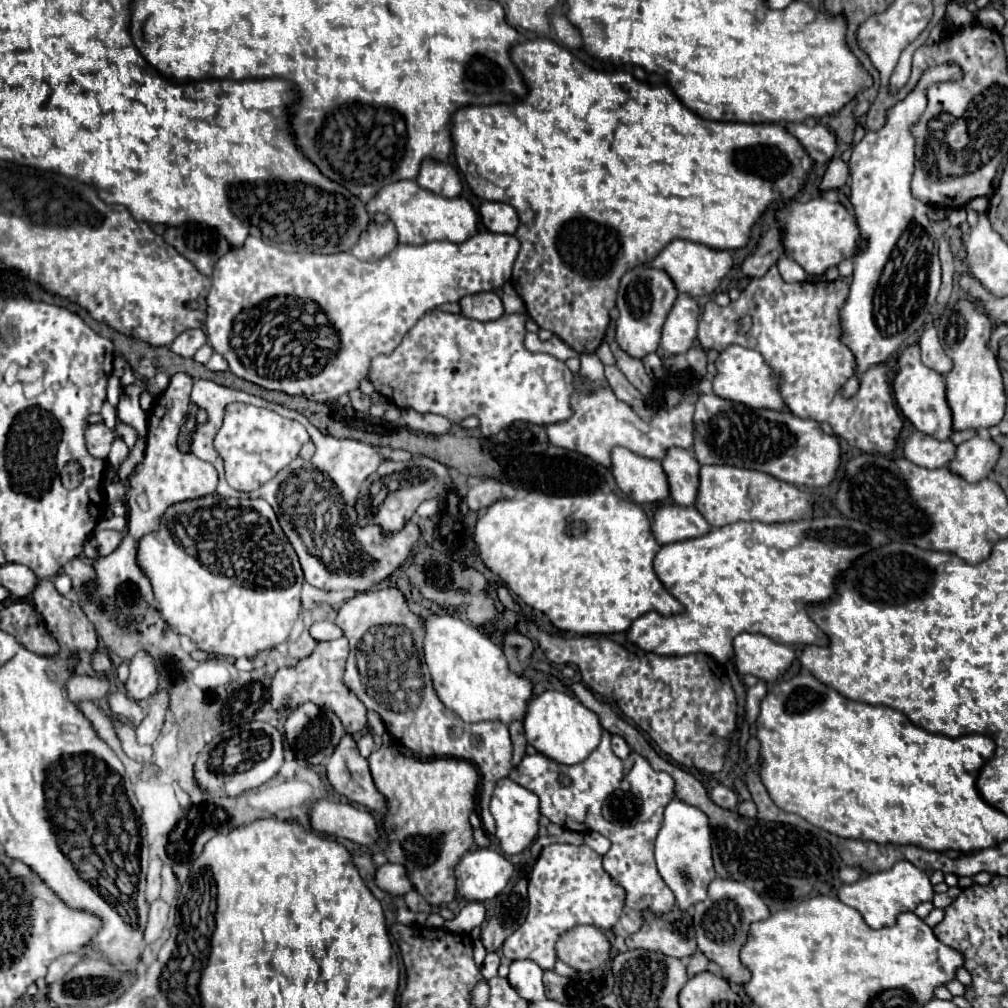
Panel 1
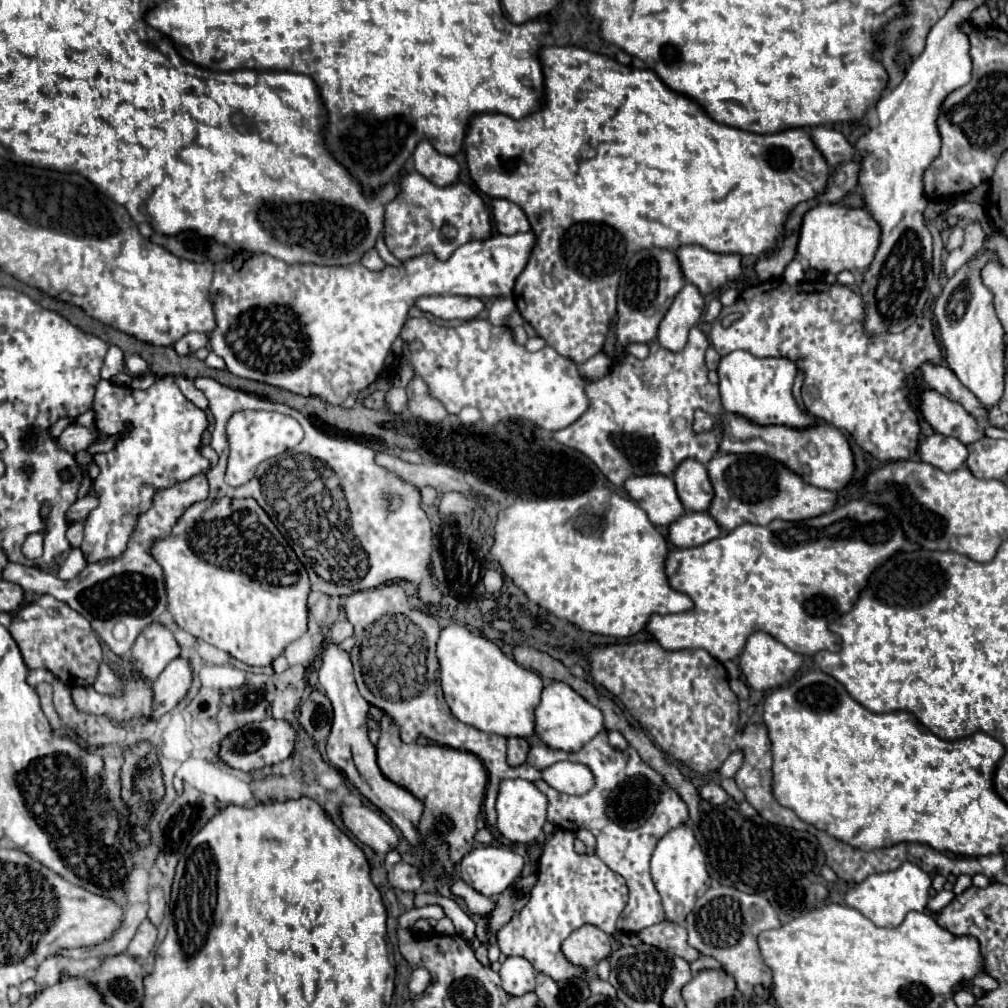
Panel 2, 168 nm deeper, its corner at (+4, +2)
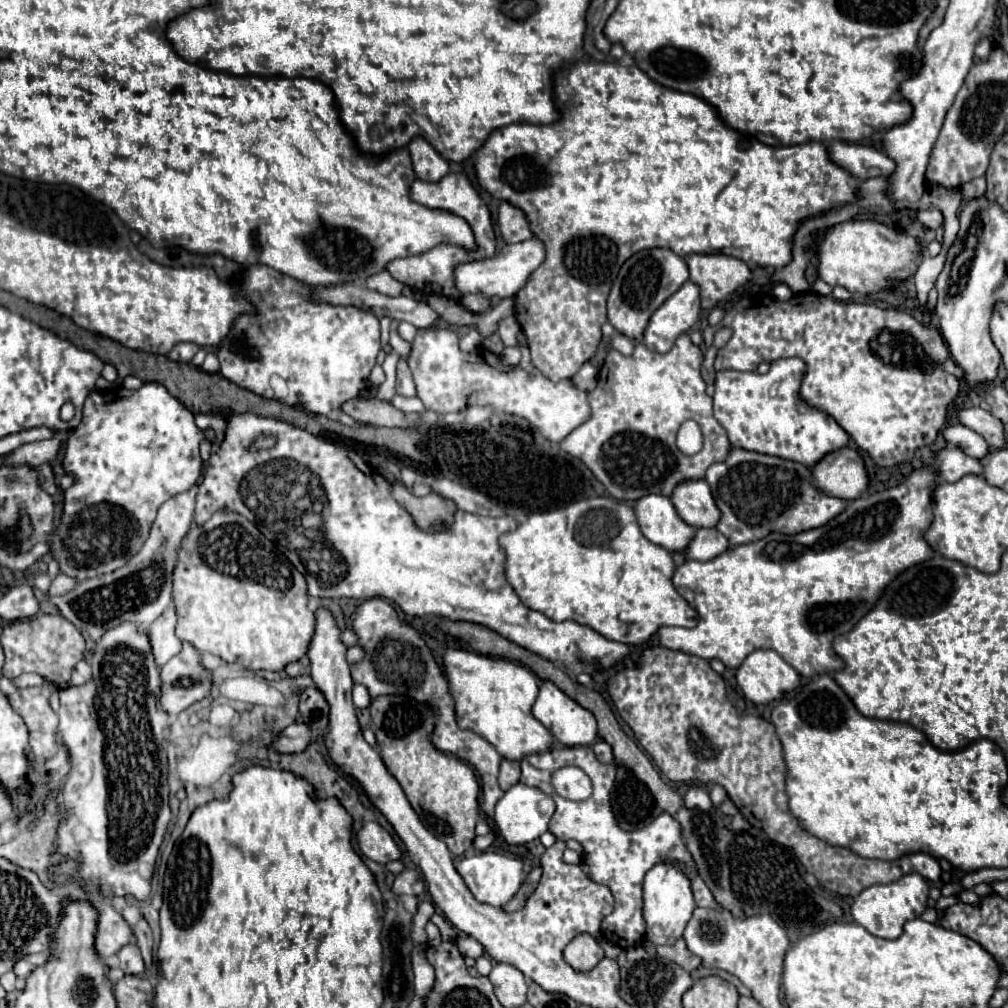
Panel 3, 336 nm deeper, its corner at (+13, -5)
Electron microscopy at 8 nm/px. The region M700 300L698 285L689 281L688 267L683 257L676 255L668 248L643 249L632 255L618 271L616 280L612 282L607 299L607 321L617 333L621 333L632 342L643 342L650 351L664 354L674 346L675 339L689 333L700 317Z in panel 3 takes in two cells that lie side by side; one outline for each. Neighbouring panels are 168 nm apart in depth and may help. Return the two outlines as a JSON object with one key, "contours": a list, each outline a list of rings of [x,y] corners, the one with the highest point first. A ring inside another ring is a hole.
{"contours":[[[[652,248],[638,251],[622,264],[616,280],[612,282],[607,299],[607,321],[617,333],[628,337],[632,342],[643,342],[643,331],[650,322],[650,316],[687,280],[689,272],[686,260],[672,250]]],[[[687,280],[650,316],[643,345],[655,353],[670,351],[675,339],[696,327],[692,325],[700,317],[700,307],[703,309],[698,285]]]]}

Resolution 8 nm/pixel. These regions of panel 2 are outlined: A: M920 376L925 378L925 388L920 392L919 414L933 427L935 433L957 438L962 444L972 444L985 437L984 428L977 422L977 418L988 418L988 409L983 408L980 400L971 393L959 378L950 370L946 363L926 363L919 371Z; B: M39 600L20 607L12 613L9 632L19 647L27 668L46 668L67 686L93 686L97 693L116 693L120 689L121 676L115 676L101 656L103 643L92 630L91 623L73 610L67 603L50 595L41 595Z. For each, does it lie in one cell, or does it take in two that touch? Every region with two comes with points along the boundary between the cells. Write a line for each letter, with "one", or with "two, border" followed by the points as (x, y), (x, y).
A: two, border (926, 387), (932, 388), (947, 398), (960, 403), (975, 419)
B: two, border (103, 658), (96, 669), (93, 685)

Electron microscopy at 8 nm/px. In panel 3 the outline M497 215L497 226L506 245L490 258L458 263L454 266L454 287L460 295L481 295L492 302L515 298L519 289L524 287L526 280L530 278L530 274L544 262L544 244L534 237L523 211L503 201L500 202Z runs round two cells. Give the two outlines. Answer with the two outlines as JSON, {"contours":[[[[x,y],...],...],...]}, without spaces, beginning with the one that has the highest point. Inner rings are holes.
{"contours":[[[[507,201],[500,202],[497,215],[497,226],[504,243],[520,243],[534,237],[523,211]]],[[[536,237],[520,243],[506,244],[490,258],[456,264],[453,270],[454,287],[460,295],[481,295],[492,302],[515,298],[519,289],[524,287],[526,280],[530,278],[530,274],[544,259],[544,244]]]]}

